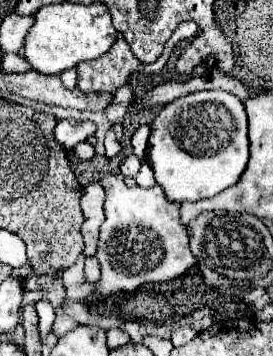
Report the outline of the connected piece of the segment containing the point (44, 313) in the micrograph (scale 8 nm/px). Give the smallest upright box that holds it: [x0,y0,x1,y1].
[36,301,56,339]

